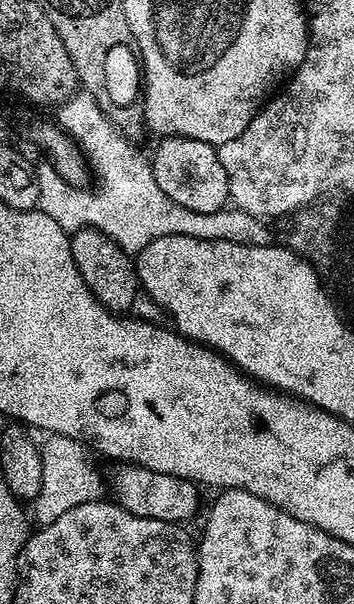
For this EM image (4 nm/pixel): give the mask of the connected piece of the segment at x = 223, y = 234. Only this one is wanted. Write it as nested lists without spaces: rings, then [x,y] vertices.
[[[79,93],[57,107],[58,126],[74,139],[83,152],[88,168],[93,172],[93,179],[99,182],[95,192],[72,187],[50,165],[44,165],[37,171],[38,210],[53,217],[53,221],[57,221],[63,231],[74,233],[85,227],[92,227],[93,230],[108,235],[122,251],[128,253],[138,253],[145,249],[145,245],[157,241],[157,237],[170,235],[250,243],[253,247],[266,247],[272,242],[272,228],[270,231],[267,228],[270,226],[264,220],[244,211],[224,209],[217,213],[193,213],[185,209],[185,205],[177,205],[177,201],[170,199],[161,185],[157,185],[155,169],[148,156],[146,159],[139,155],[134,148],[136,146],[122,136],[97,102],[96,98]]]

